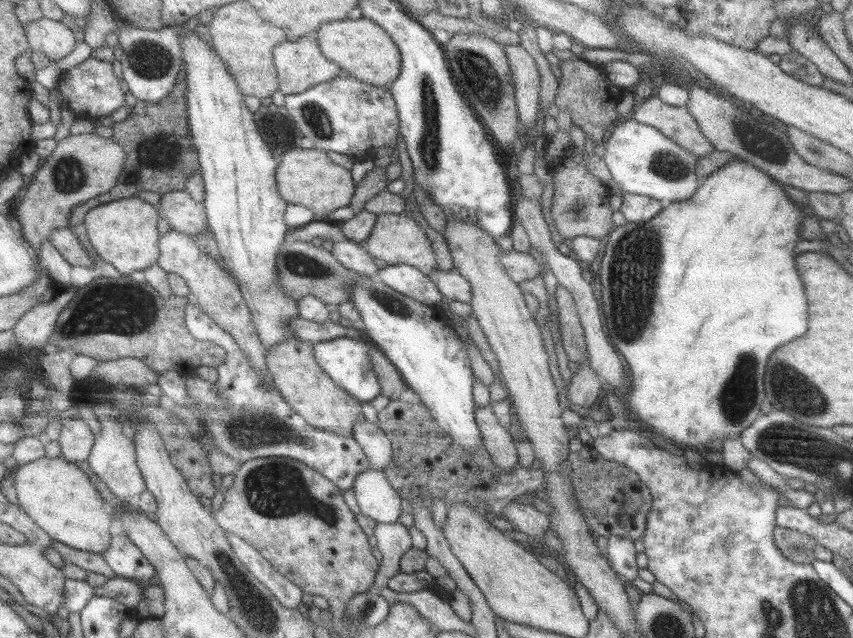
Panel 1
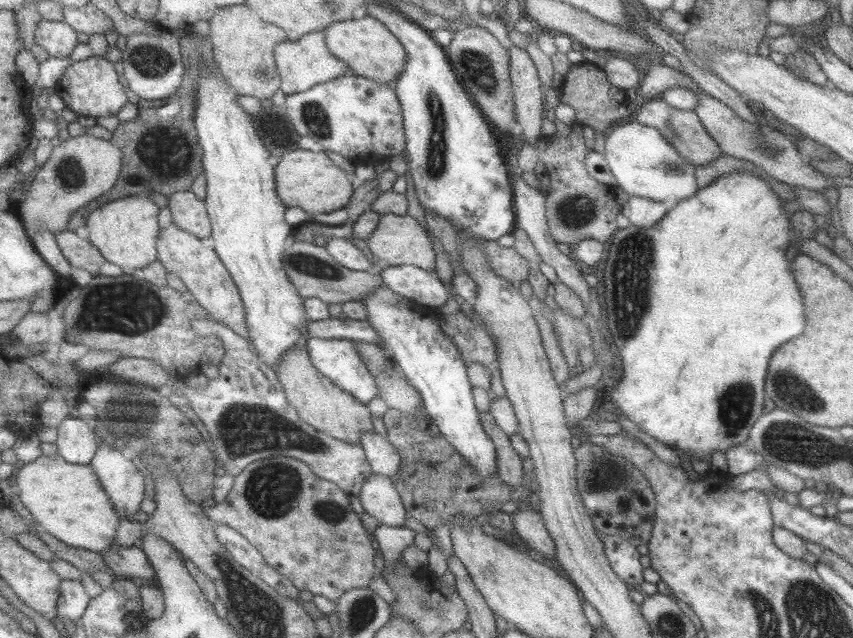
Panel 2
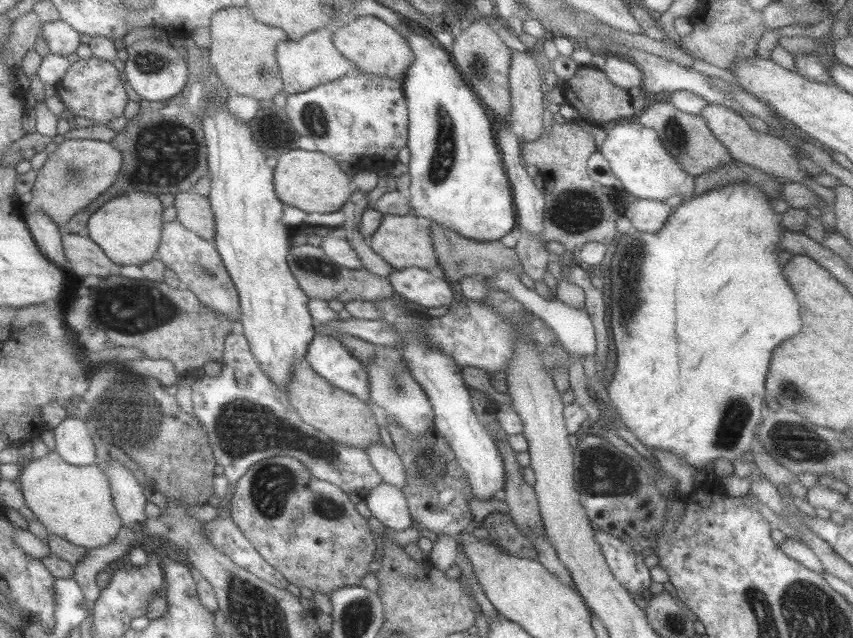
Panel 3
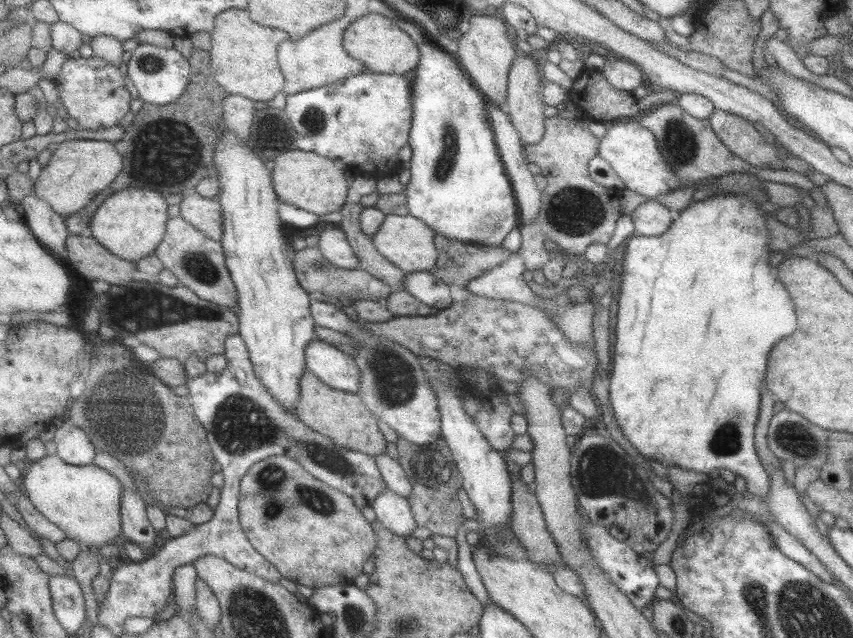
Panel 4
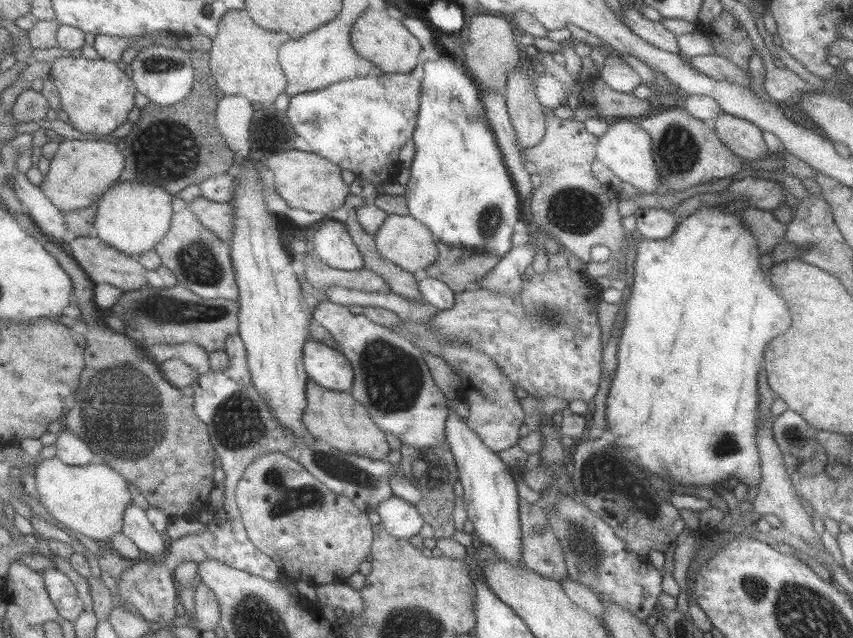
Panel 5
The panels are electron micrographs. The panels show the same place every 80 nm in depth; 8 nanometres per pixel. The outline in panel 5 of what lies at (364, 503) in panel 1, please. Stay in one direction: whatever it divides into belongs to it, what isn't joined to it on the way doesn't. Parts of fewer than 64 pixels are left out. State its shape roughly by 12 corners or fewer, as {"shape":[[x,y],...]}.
{"shape":[[394,494],[379,501],[385,530],[397,538],[417,535],[424,520]]}

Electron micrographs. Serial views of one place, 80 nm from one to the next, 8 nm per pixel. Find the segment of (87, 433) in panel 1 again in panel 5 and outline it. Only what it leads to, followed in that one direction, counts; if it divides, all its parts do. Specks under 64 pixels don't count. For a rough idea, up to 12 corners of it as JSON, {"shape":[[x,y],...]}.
{"shape":[[65,429],[57,439],[65,464],[94,463],[95,452],[83,438]]}

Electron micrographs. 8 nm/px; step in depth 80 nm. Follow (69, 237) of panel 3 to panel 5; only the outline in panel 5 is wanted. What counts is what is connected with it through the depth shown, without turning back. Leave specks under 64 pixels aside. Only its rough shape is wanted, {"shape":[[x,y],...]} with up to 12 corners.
{"shape":[[70,237],[71,254],[96,282],[122,291],[147,269],[97,237]]}

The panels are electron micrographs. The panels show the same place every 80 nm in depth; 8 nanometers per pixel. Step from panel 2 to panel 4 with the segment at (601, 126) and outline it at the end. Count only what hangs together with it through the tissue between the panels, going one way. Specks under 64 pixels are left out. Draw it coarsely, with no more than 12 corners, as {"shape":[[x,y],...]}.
{"shape":[[584,68],[566,91],[583,116],[639,116],[630,91]]}

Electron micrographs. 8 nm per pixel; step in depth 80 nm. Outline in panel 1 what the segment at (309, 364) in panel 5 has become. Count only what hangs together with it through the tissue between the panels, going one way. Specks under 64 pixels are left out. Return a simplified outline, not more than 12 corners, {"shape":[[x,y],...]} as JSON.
{"shape":[[368,341],[315,343],[315,358],[334,382],[361,402],[381,388]]}

